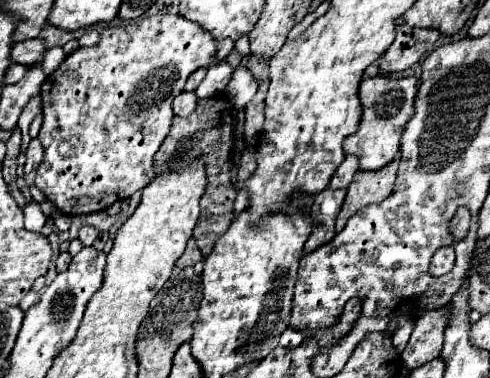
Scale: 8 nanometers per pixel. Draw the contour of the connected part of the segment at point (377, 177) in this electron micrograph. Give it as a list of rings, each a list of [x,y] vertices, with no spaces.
[[[400,154],[388,166],[384,166],[384,170],[376,170],[376,172],[372,170],[368,174],[364,174],[364,170],[356,172],[352,184],[348,186],[348,196],[344,200],[344,206],[338,214],[336,232],[340,232],[348,222],[348,218],[354,216],[360,208],[368,204],[378,204],[384,198],[388,198],[388,194],[392,194],[398,164],[400,164]]]

